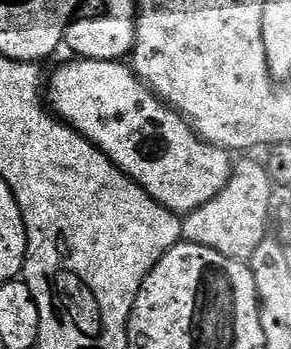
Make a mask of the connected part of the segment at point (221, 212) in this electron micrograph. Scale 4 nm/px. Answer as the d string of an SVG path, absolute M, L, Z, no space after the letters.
M240 157L233 165L227 186L211 202L182 219L181 237L184 243L207 246L224 257L242 262L250 261L261 248L269 234L267 224L275 185L264 163L251 157Z

